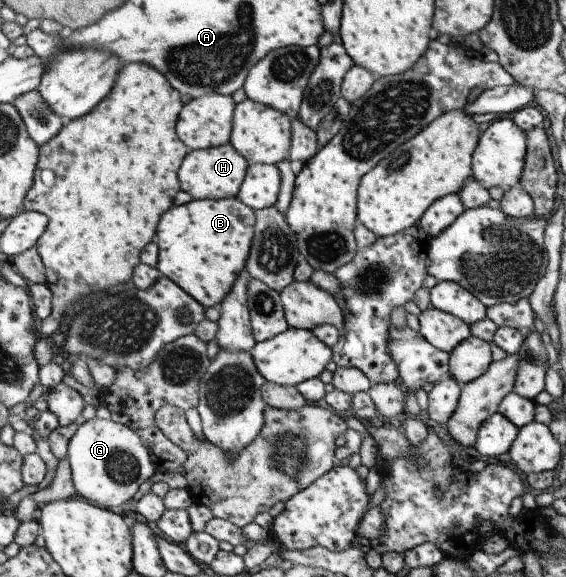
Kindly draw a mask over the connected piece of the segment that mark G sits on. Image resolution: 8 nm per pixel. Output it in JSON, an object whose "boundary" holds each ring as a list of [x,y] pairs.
{"boundary":[[[94,417],[80,425],[71,439],[68,457],[72,464],[72,475],[78,495],[102,509],[118,510],[121,504],[131,501],[131,498],[139,492],[139,488],[158,472],[153,454],[143,444],[138,433],[129,425],[115,422],[112,418]]]}

